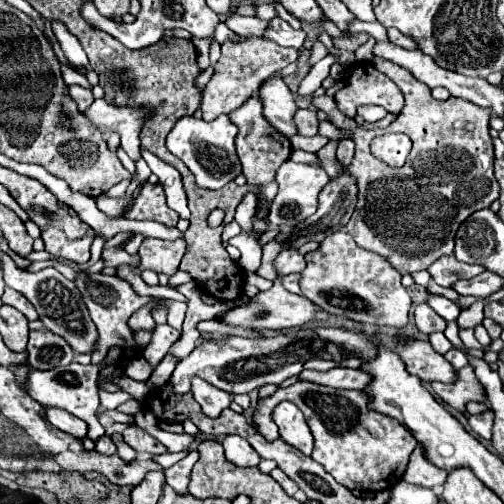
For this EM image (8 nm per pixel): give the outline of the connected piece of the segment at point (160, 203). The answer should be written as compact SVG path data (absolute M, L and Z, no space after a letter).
M145 183L131 203L131 207L125 211L127 219L139 219L139 221L157 221L163 223L165 227L175 227L179 221L179 215L167 207L165 203L165 193L161 185Z

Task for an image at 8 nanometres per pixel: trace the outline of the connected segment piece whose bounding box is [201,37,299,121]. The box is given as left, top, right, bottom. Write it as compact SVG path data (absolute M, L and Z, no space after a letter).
M249 37L243 43L223 43L221 45L221 57L213 65L215 73L211 81L203 89L203 99L201 99L201 111L205 121L213 121L219 115L227 115L235 111L239 105L243 105L259 87L261 81L271 77L273 73L285 69L287 65L297 61L297 49L281 47L277 43L271 43L263 37Z

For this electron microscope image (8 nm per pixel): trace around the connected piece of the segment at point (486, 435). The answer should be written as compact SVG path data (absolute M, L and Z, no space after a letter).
M491 409L481 413L481 415L471 415L469 417L469 425L473 429L473 433L485 441L491 441L491 429L493 429L493 413Z

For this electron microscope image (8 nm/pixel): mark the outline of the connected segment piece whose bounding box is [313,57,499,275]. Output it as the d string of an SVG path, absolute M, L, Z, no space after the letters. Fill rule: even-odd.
M373 57L373 65L385 73L403 93L405 107L397 115L397 119L385 129L363 129L355 123L355 119L347 119L337 107L333 97L313 97L313 107L327 113L329 123L337 129L347 131L349 139L355 141L355 157L347 167L347 173L357 181L357 205L345 227L345 231L357 241L359 247L373 251L387 259L387 263L397 269L401 275L411 275L415 271L427 269L435 259L453 255L453 239L459 225L475 211L491 207L495 199L499 199L499 183L493 175L493 139L489 135L489 119L491 111L475 107L459 97L449 97L447 101L437 101L431 97L431 89L425 83L419 83L407 69L383 59ZM385 133L405 133L413 141L413 149L407 157L407 163L401 169L393 169L387 163L379 161L371 155L371 139Z

